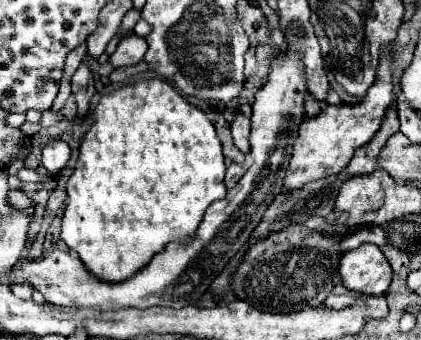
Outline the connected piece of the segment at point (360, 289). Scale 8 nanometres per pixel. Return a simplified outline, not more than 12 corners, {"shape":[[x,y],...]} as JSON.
{"shape":[[378,245],[340,259],[346,289],[384,295],[392,267]]}

